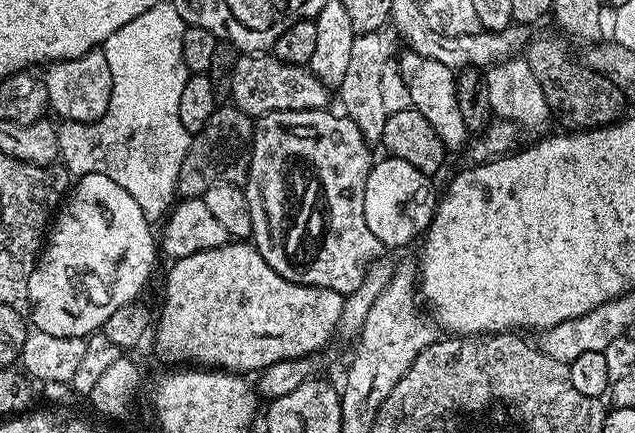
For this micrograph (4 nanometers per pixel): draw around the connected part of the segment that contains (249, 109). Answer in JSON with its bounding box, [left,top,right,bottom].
[231,54,330,118]

